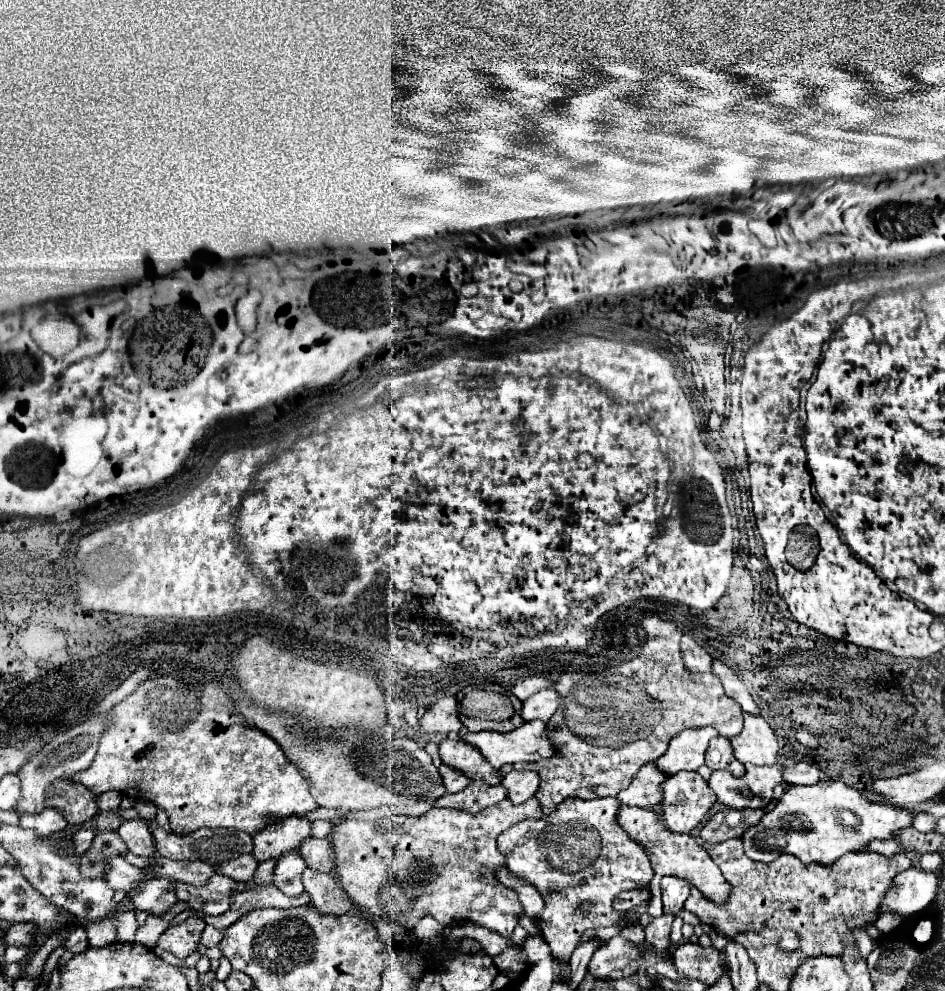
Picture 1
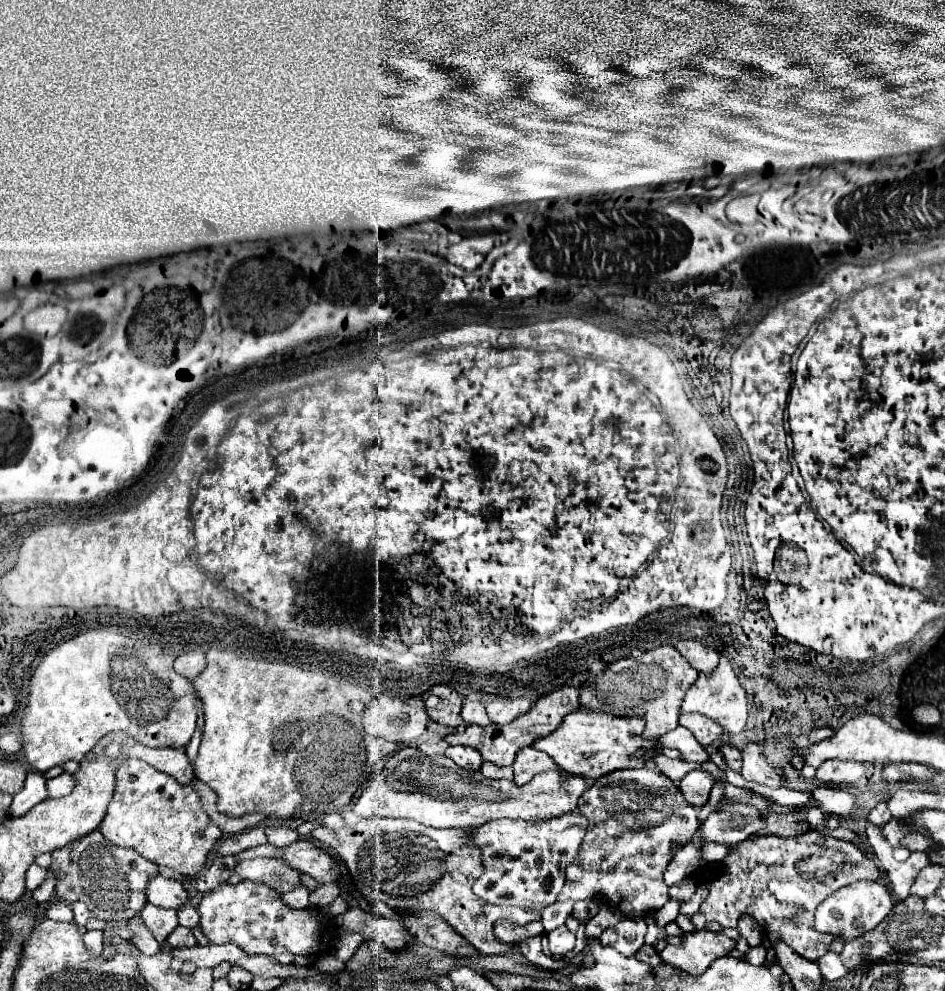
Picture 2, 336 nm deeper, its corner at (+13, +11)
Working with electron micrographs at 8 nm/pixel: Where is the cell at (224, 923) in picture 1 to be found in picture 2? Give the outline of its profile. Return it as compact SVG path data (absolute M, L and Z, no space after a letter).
M147 903L141 911L141 919L147 925L147 929L153 933L153 937L159 941L159 945L165 943L169 933L177 927L177 913L173 909L163 909Z

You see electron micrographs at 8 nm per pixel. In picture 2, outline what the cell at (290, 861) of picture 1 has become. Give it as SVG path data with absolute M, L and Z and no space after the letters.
M259 857L239 861L235 871L241 875L241 879L263 883L279 893L287 893L295 889L295 885L301 885L301 873L297 869L291 869L289 865L283 865L283 861L279 859Z

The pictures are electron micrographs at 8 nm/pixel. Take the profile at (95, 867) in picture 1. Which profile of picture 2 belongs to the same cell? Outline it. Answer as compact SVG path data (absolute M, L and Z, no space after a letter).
M91 831L79 841L71 841L65 847L51 853L53 861L49 869L55 873L55 893L63 901L87 903L91 915L103 921L127 921L137 917L147 903L147 881L159 875L159 867L141 857L131 847L117 847L109 843L99 831Z

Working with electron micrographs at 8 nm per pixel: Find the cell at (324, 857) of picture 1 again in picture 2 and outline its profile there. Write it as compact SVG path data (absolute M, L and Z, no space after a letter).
M287 825L265 827L265 835L267 835L267 841L275 847L287 847L287 845L299 841L299 833Z

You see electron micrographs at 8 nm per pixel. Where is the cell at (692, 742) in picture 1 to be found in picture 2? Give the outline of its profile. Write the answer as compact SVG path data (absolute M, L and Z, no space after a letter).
M721 657L719 667L713 671L713 675L699 675L699 679L691 685L691 689L687 691L683 705L681 705L683 713L701 713L713 721L717 721L727 733L737 735L745 729L745 721L747 721L747 693L745 689L739 685L737 675L731 669L731 663L727 661L727 657Z

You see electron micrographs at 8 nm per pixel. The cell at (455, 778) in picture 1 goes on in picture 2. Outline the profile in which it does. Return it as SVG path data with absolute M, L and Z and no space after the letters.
M457 745L457 747L447 747L445 755L455 761L461 769L467 769L471 773L479 771L481 765L483 765L483 757L477 753L477 749L471 749L471 747L463 747L463 745Z

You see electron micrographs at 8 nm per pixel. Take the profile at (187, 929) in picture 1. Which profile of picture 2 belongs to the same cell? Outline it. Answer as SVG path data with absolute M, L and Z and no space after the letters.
M181 925L169 935L167 943L169 943L171 947L193 947L193 945L197 945L197 941L195 941L191 929L181 927Z

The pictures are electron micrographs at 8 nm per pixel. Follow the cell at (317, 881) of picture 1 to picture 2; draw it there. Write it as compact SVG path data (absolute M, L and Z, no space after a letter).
M319 885L319 887L311 893L309 901L311 901L311 907L321 909L321 907L327 907L337 895L339 895L339 887L337 887L337 885Z

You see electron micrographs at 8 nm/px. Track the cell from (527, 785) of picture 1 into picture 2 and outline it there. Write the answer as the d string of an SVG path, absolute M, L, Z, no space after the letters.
M527 747L517 753L515 765L513 765L513 771L515 771L513 781L521 787L529 783L537 773L551 771L551 769L559 769L559 765L555 765L555 761L547 753L537 751L535 747Z

